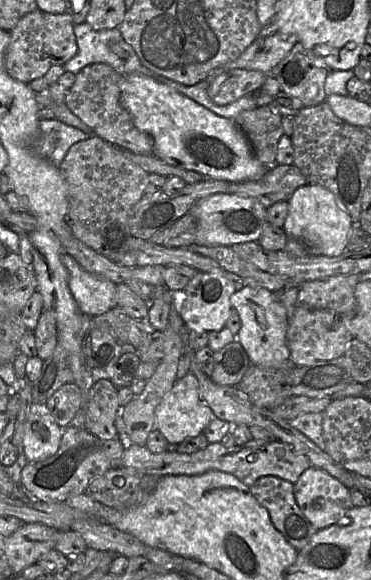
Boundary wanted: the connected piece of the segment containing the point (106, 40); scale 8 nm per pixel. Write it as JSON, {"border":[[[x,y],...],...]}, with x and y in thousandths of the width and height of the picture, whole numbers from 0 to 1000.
{"border":[[[232,38],[197,41],[210,79],[208,91],[167,116],[175,122],[208,128],[226,116],[253,109],[278,109],[323,122],[337,105],[302,90],[296,72],[318,74],[334,67],[318,47],[302,52],[253,52]]]}

